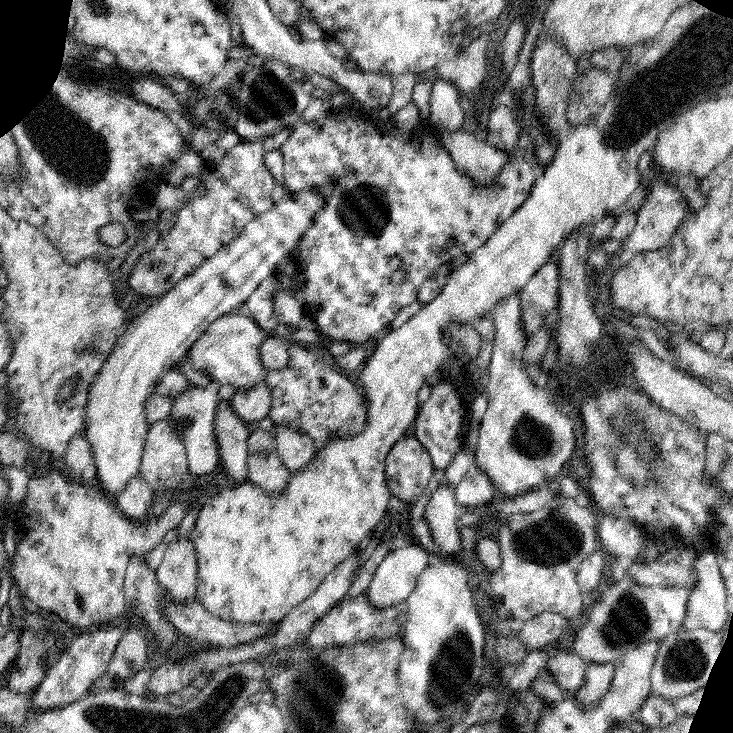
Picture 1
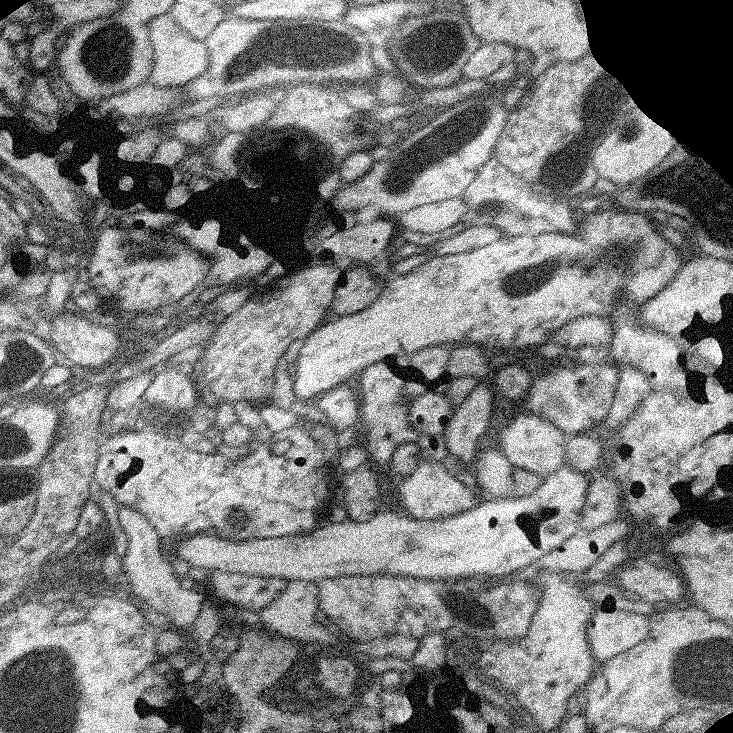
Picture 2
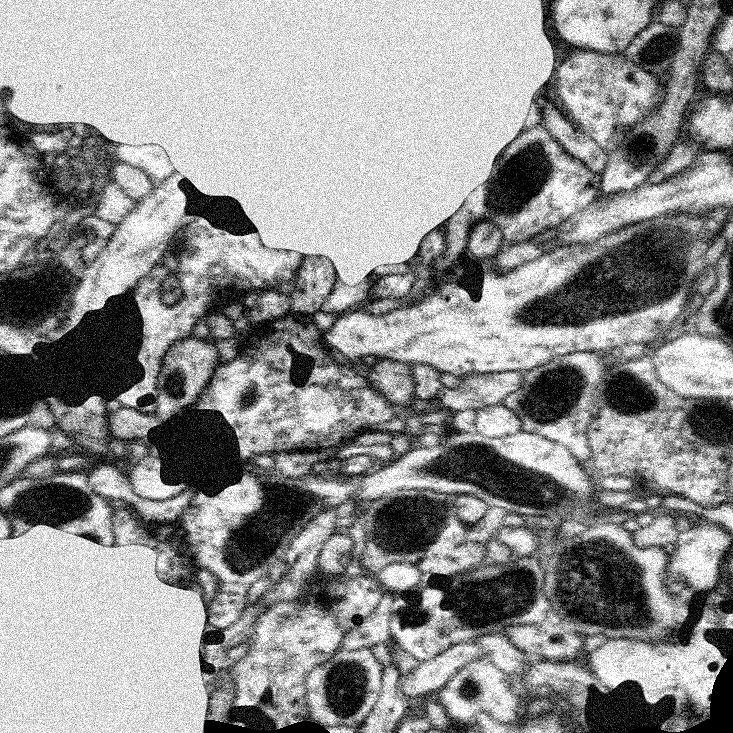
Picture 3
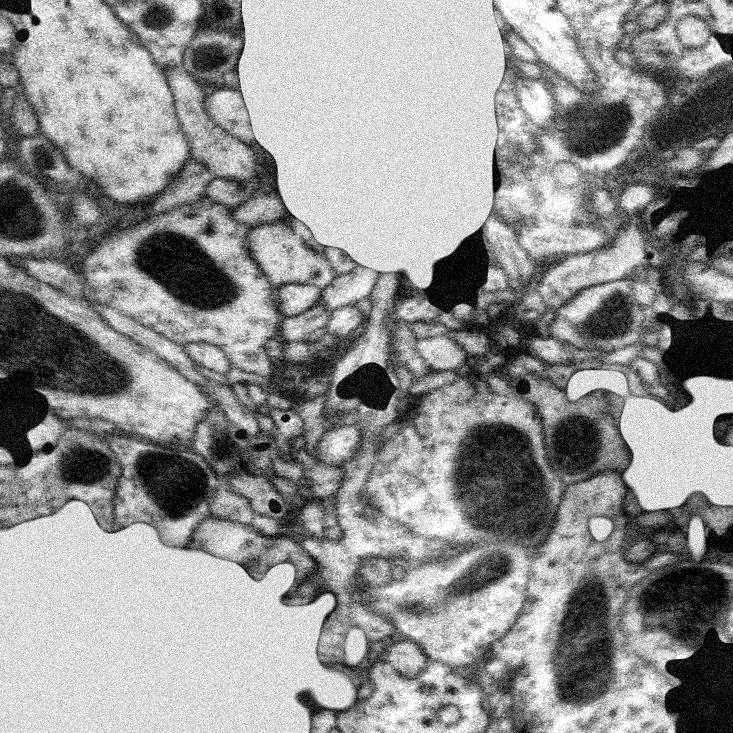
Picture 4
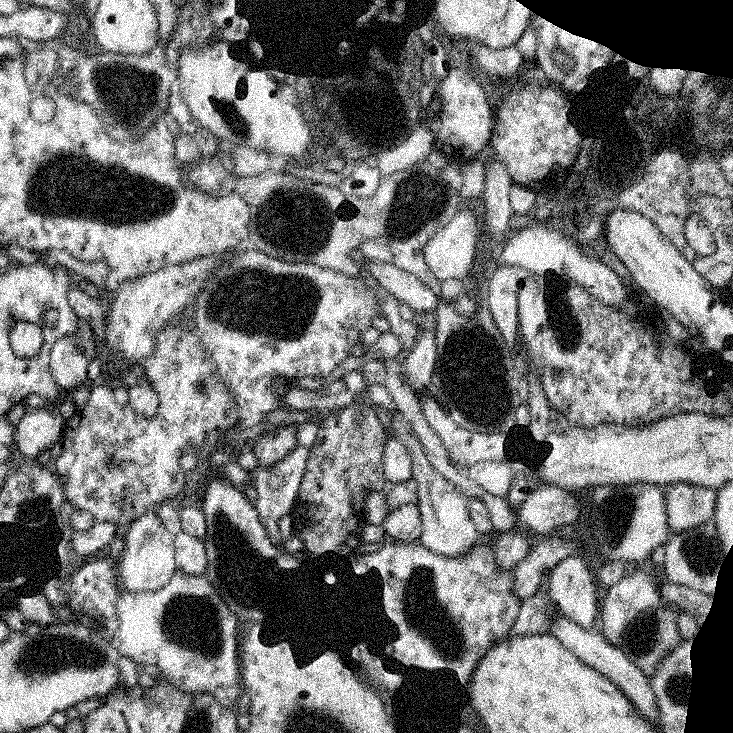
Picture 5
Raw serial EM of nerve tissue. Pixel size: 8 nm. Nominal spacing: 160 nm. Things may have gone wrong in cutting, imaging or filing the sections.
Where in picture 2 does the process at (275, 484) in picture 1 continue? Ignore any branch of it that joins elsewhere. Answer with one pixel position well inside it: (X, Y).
(468, 359)

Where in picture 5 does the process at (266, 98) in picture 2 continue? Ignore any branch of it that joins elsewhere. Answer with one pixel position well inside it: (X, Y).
(39, 431)

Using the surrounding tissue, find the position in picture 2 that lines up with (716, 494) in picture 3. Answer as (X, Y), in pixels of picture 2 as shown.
(578, 44)

